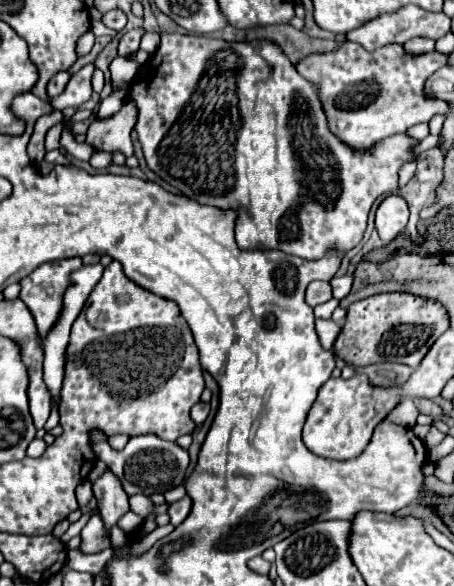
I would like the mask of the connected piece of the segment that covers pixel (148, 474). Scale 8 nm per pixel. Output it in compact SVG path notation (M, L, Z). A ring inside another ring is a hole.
M93 432L93 448L97 452L97 458L103 460L109 470L121 480L127 496L133 494L145 494L151 496L155 492L167 492L173 486L179 486L187 474L189 466L189 454L187 450L179 448L175 442L165 442L159 440L153 434L143 434L143 436L133 436L129 438L127 446L123 450L111 450L107 444L107 438L101 432Z

